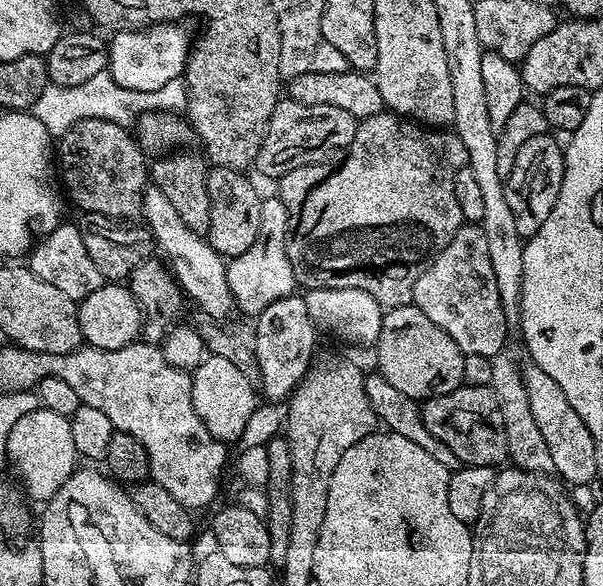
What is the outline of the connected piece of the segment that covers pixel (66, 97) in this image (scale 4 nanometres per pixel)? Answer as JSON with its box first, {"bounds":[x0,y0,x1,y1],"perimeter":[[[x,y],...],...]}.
{"bounds":[31,68,187,138],"perimeter":[[[106,68],[78,86],[61,87],[59,84],[50,83],[31,110],[52,134],[52,137],[61,138],[79,121],[101,118],[102,121],[116,122],[118,125],[129,128],[136,125],[145,112],[179,110],[184,107],[187,100],[184,77],[170,80],[162,88],[151,93],[134,92],[130,96],[123,96],[127,98],[120,98],[113,92],[115,92],[113,78]]]}

